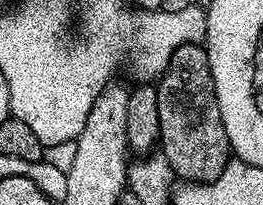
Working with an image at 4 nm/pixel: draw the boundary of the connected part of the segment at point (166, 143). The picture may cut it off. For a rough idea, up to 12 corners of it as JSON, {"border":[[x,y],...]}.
{"border":[[206,45],[157,79],[159,146],[176,179],[217,180],[233,155]]}

